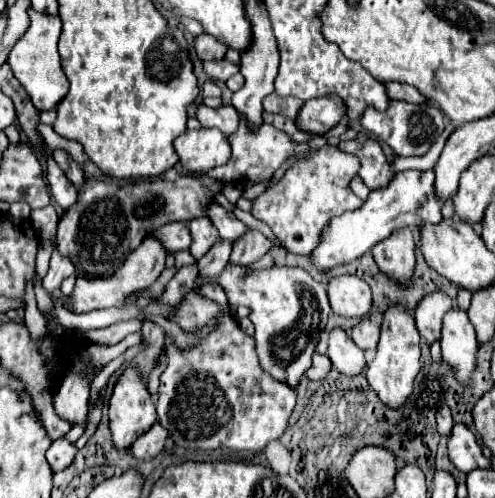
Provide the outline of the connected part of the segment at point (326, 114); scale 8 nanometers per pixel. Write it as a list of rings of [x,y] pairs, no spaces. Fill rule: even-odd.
[[[322,96],[308,100],[298,114],[298,126],[312,134],[324,134],[334,128],[346,114],[346,106],[338,96]]]

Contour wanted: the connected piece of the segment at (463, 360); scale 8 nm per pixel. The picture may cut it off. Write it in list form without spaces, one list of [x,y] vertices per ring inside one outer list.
[[[454,304],[454,308],[448,310],[448,314],[444,314],[444,322],[442,322],[442,358],[454,366],[456,378],[462,384],[466,384],[470,380],[470,376],[476,368],[476,348],[478,348],[476,332],[468,320],[468,314],[466,314],[466,310],[460,310]]]

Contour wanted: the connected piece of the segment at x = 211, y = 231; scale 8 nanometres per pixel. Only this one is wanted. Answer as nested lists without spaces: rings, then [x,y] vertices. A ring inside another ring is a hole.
[[[206,216],[204,218],[194,218],[192,222],[188,222],[188,230],[192,230],[190,252],[196,260],[200,260],[210,250],[210,246],[220,240],[216,228],[212,226],[212,222]]]

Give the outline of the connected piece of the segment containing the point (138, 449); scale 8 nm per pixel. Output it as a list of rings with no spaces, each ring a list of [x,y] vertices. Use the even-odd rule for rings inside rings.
[[[156,422],[146,434],[138,436],[132,446],[130,452],[140,458],[140,460],[152,460],[156,454],[160,454],[164,450],[164,442],[168,438],[168,432]]]

